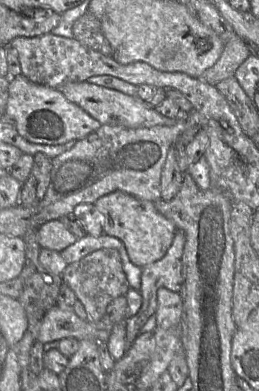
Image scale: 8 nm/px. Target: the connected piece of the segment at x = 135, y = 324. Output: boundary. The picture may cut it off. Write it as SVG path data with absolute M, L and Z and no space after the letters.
M177 230L165 256L142 268L139 289L142 295L142 305L135 315L126 319L128 349L140 334L140 329L152 316L155 316L158 306L158 290L166 288L173 292L181 292L183 286L182 256L185 241L185 233Z

